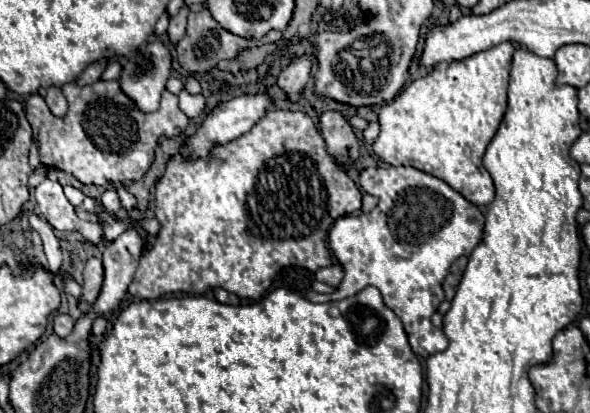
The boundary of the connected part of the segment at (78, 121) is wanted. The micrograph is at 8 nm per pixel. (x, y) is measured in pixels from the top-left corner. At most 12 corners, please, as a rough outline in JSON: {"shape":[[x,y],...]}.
{"shape":[[119,80],[27,98],[45,166],[83,184],[141,180],[189,118],[163,92],[141,112]]}

